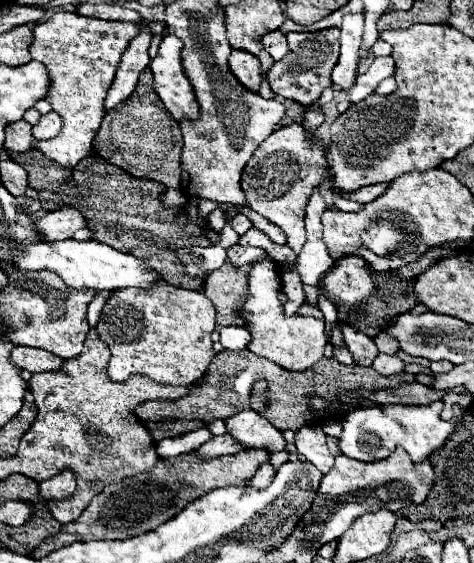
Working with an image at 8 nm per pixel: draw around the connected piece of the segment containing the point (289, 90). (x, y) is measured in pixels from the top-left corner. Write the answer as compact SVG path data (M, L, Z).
M325 28L317 32L289 32L289 52L283 60L275 62L273 68L265 74L265 80L273 88L277 96L283 96L287 100L295 100L303 106L315 104L325 88L331 86L331 70L339 60L339 28Z

